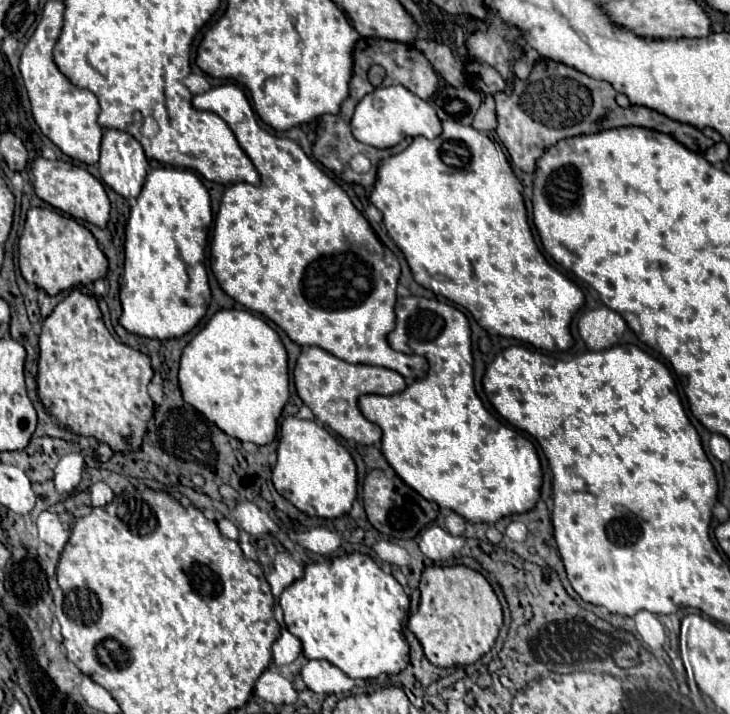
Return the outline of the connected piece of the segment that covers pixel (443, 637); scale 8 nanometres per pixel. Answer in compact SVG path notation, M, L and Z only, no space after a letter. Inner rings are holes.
M427 566L419 590L419 610L409 618L407 628L419 638L431 664L445 668L473 664L491 650L503 624L503 610L491 584L481 572L469 566Z

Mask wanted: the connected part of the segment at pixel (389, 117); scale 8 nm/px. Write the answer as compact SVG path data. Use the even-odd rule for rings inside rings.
M393 84L387 88L381 86L381 88L375 88L375 92L363 96L351 118L351 128L357 140L375 148L391 148L397 142L401 142L405 136L413 136L413 138L425 136L427 140L433 140L441 134L441 122L433 106L399 84L397 86Z

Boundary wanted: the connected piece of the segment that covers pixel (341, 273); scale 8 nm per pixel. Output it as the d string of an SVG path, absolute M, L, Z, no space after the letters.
M221 84L221 86L215 86L203 94L197 94L191 98L191 104L193 108L197 110L205 110L205 112L213 112L217 114L219 118L223 118L229 128L233 130L239 146L245 150L245 154L249 156L249 160L253 162L255 170L259 172L261 176L261 184L257 188L251 188L249 184L233 184L221 198L221 206L219 206L219 212L217 212L217 218L215 218L215 228L213 228L213 242L211 242L211 270L217 278L217 282L221 284L221 288L233 298L237 300L239 304L243 304L245 308L249 310L255 310L259 314L263 314L265 318L269 318L271 322L275 322L293 342L297 342L299 346L319 346L327 352L331 352L333 356L345 360L345 362L351 362L351 364L371 364L371 366L383 366L383 368L389 368L389 370L395 370L399 372L403 378L423 378L427 374L427 360L423 356L417 356L417 354L403 354L403 352L397 352L393 348L389 348L387 344L387 334L395 328L395 312L393 312L393 306L395 306L395 288L397 288L397 282L399 282L399 262L397 258L393 256L393 252L389 252L381 242L379 238L375 236L371 224L367 222L367 218L351 204L349 196L343 192L343 188L339 184L335 184L323 170L319 170L315 166L314 161L299 148L297 142L289 140L289 138L279 138L279 136L273 136L269 134L265 128L259 126L257 118L255 118L255 112L245 96L245 92L235 86L235 84Z

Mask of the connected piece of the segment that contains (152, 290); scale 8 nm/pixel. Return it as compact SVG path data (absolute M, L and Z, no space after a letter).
M155 168L147 174L125 228L125 272L121 286L123 314L119 318L119 324L125 330L145 338L167 340L185 336L199 324L211 298L205 274L205 244L211 220L209 192L195 172L183 168Z

